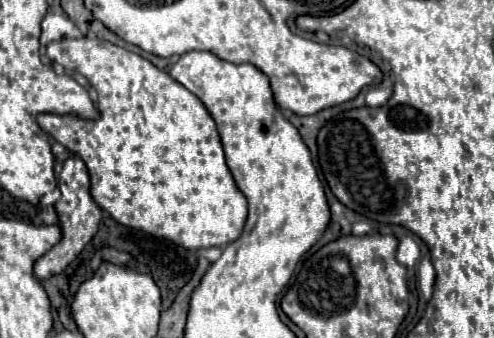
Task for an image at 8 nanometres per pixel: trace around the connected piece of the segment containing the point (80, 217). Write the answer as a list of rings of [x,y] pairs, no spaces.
[[[71,156],[65,160],[63,170],[59,174],[59,190],[61,190],[61,200],[55,204],[55,210],[61,220],[61,230],[63,238],[55,248],[51,248],[49,254],[45,254],[37,264],[35,264],[35,276],[39,280],[45,280],[53,274],[61,274],[73,260],[75,256],[85,248],[85,244],[97,234],[99,222],[101,222],[101,208],[95,204],[95,200],[89,194],[89,174],[85,168],[85,162],[79,156]]]

